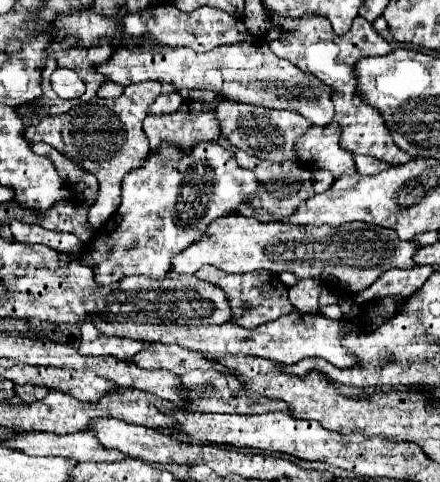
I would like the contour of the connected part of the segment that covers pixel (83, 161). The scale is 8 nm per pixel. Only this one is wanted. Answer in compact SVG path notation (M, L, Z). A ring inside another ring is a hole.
M166 82L130 84L124 88L124 94L114 100L114 110L112 110L112 100L104 100L96 96L88 104L78 104L66 114L44 118L40 124L26 128L24 136L30 144L46 142L54 146L60 154L64 154L68 160L72 160L74 164L82 166L84 170L92 172L98 178L100 194L98 194L96 204L90 208L90 218L88 218L92 228L102 226L116 212L120 204L122 178L132 168L142 166L150 152L150 144L142 130L142 120L146 118L150 104L154 104L158 94L168 94L174 91L176 88ZM112 120L116 122L120 130L112 130Z

